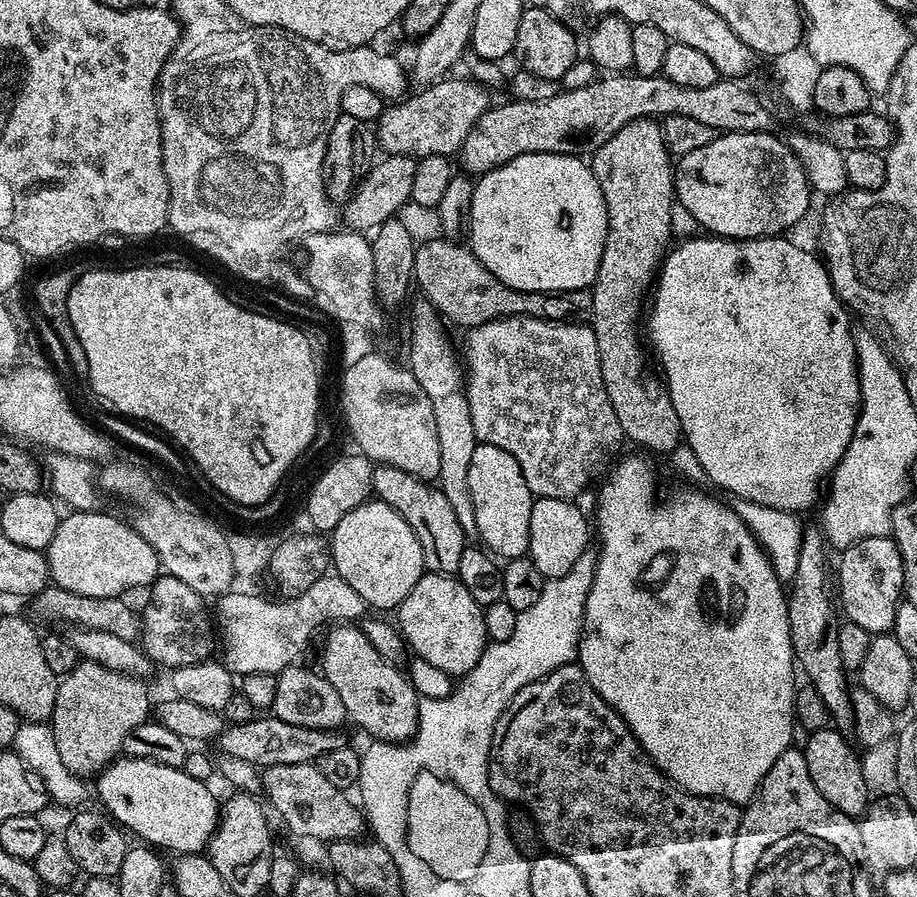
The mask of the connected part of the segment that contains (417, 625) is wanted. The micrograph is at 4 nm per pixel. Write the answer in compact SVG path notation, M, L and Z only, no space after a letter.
M425 571L414 590L395 609L394 616L400 619L398 632L403 643L416 651L415 659L430 662L430 666L438 666L438 670L453 678L462 678L474 670L490 640L484 625L485 609L470 598L470 590L462 586L459 578L443 576L441 572Z

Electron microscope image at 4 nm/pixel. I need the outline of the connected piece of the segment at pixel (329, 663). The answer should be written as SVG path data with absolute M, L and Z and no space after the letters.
M341 624L329 627L327 632L324 649L320 652L319 667L330 686L338 690L338 698L342 698L342 706L346 706L348 720L356 723L362 731L369 732L372 740L385 740L391 744L403 744L405 740L410 740L418 726L418 693L411 680L401 669L400 672L396 669L399 667L393 661L382 658L382 654L370 646L370 638L366 638L358 626Z

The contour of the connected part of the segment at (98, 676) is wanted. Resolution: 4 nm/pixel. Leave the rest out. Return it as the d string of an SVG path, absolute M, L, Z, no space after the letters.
M81 659L70 674L59 677L50 727L59 757L72 776L99 777L121 755L126 734L149 719L148 686L136 676L106 670L106 666L86 659Z

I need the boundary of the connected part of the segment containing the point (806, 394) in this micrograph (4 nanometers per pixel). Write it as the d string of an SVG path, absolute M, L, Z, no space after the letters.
M711 234L681 239L665 255L658 269L654 291L650 296L652 313L646 316L646 336L652 339L651 351L654 356L656 351L660 359L659 371L680 419L680 431L686 448L688 444L691 455L700 464L701 473L709 476L718 487L733 492L733 497L770 506L774 510L803 514L807 508L815 506L816 499L818 504L822 496L820 483L823 480L825 483L831 477L842 454L846 454L846 446L850 446L860 413L860 383L856 373L856 343L852 337L854 325L848 321L849 309L834 290L823 259L817 253L815 256L784 239L788 238L778 235L761 236L758 240L725 240Z

